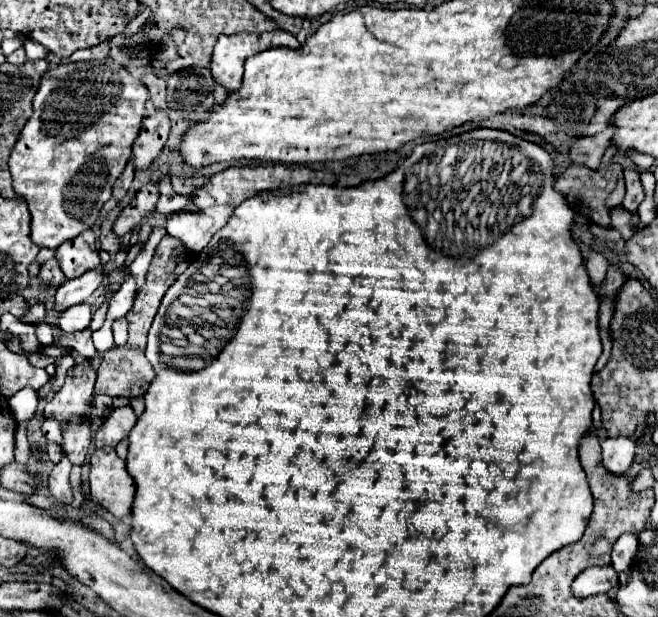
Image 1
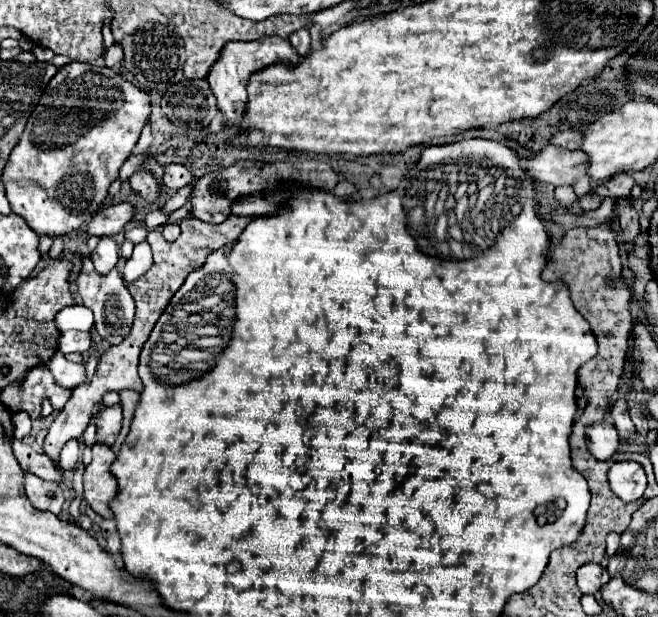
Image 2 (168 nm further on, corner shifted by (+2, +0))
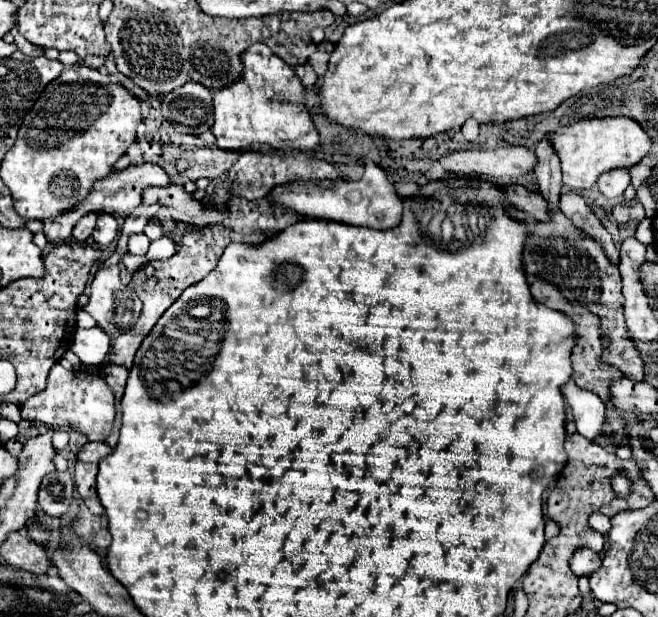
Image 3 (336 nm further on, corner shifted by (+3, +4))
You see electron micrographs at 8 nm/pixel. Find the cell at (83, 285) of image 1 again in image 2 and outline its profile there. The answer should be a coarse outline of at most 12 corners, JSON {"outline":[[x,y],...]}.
{"outline":[[100,238],[94,268],[106,276],[118,262],[118,244]]}

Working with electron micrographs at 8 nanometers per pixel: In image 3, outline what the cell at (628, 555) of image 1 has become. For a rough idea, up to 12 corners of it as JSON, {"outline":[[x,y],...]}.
{"outline":[[591,514],[589,526],[607,536],[611,522],[605,514]]}

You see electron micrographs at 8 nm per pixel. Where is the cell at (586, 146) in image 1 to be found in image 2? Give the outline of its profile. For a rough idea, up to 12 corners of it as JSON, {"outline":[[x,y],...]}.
{"outline":[[548,144],[522,166],[534,180],[590,192],[582,150]]}

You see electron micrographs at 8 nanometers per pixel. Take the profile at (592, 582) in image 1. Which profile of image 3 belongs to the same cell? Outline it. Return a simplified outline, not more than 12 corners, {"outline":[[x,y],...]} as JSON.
{"outline":[[575,550],[569,566],[577,576],[589,576],[601,566],[597,552]]}

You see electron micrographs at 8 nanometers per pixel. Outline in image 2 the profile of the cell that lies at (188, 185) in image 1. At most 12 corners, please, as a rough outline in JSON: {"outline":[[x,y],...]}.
{"outline":[[171,163],[164,168],[164,186],[179,190],[192,183],[185,166]]}

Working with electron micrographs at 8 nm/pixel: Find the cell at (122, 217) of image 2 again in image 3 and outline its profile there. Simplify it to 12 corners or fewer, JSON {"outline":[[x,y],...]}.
{"outline":[[85,214],[73,228],[79,242],[91,236],[97,214]]}

